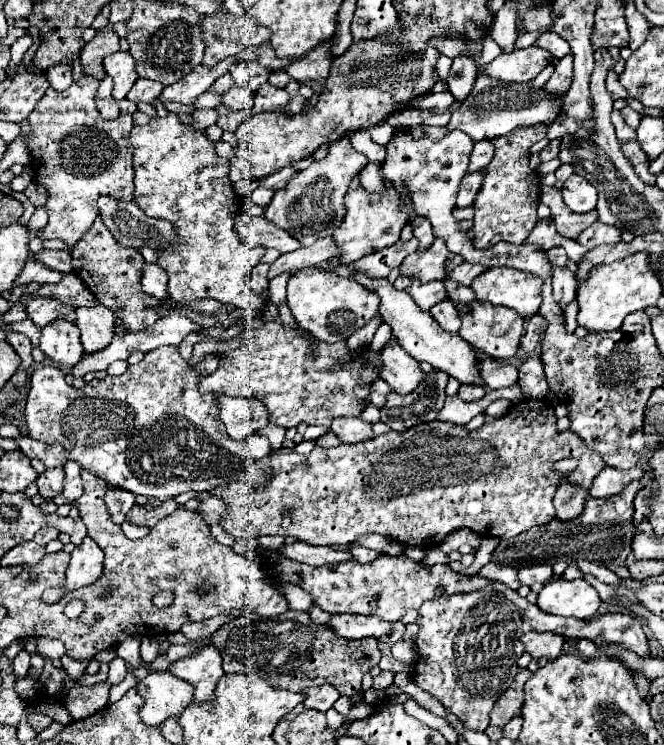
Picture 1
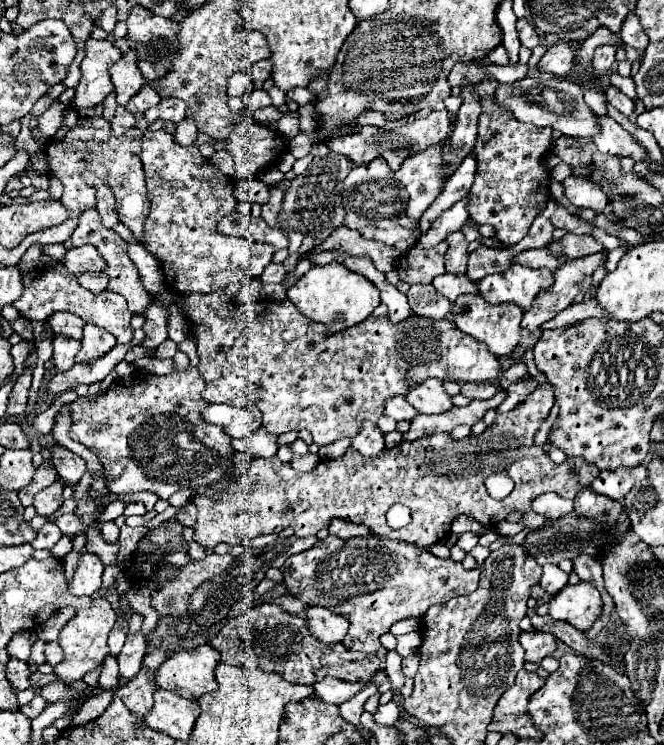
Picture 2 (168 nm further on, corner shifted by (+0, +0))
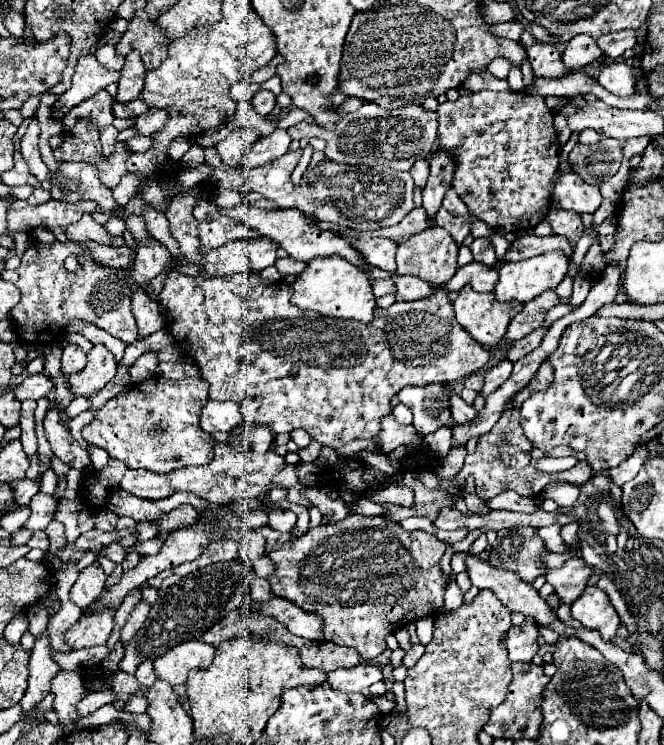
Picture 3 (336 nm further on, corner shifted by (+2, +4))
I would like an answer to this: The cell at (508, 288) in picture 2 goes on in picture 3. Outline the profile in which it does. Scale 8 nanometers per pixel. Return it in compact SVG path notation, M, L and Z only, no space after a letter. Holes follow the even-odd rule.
M550 251L550 253L542 253L518 263L502 263L500 269L500 281L494 289L494 295L498 301L518 301L518 303L528 303L534 297L538 297L540 293L548 291L548 289L556 289L558 283L566 277L568 273L568 263L570 259L566 257L566 253L560 251Z

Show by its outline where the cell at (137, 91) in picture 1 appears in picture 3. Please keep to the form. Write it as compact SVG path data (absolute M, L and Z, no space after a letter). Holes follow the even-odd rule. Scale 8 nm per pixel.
M136 99L136 101L132 101L132 103L114 103L114 115L116 117L138 117L138 115L142 115L146 109L148 109L148 105L144 105L144 101L140 101L140 99Z

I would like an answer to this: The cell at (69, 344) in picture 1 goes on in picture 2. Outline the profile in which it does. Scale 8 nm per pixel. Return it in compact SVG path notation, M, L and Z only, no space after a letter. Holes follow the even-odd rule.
M56 335L54 337L54 367L58 371L68 371L76 363L76 355L80 351L80 341Z

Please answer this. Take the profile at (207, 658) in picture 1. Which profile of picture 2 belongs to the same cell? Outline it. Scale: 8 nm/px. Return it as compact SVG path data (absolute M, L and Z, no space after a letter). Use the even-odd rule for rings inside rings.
M208 643L178 651L158 667L158 685L178 691L186 697L200 697L216 689L214 669L220 663L220 653Z

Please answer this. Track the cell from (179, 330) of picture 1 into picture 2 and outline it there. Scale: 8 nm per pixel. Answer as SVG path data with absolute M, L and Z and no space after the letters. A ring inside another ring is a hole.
M138 329L138 331L134 331L130 343L126 343L126 345L116 343L104 357L98 357L90 363L76 363L72 369L56 373L48 383L48 391L62 393L66 389L74 389L80 383L90 385L90 383L102 381L116 367L116 363L124 361L128 349L132 349L134 345L142 345L142 341L144 341L144 331Z

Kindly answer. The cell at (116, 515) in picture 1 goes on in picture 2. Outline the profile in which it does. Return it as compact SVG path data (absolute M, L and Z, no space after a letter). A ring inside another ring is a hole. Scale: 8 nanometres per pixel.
M116 521L102 523L102 537L108 539L108 543L114 543L118 539L118 533L120 533L120 527L116 525Z

